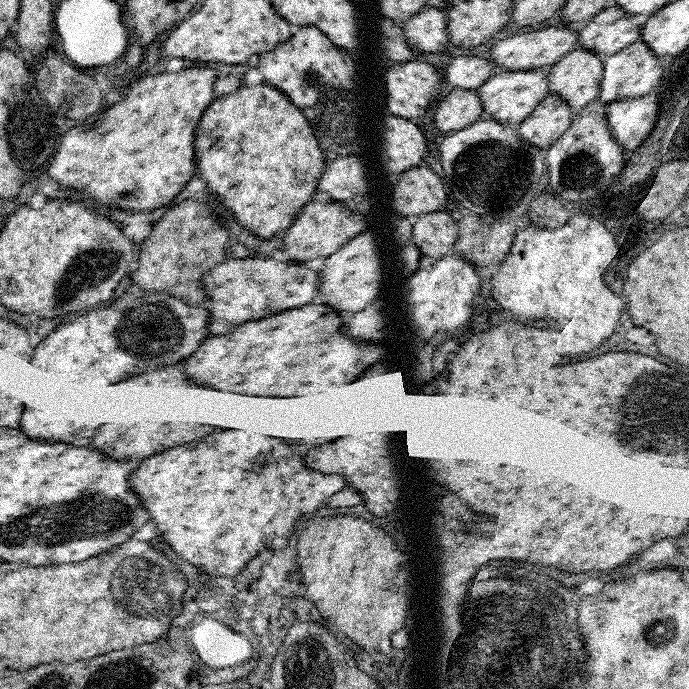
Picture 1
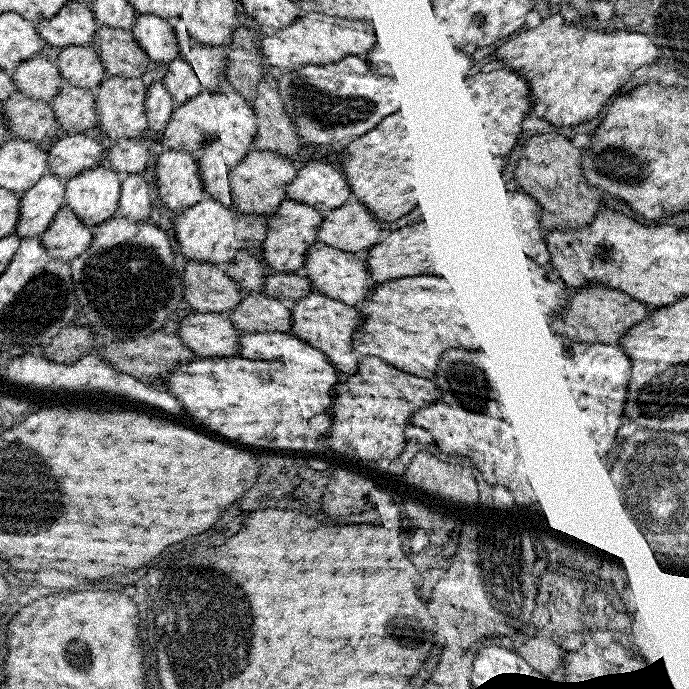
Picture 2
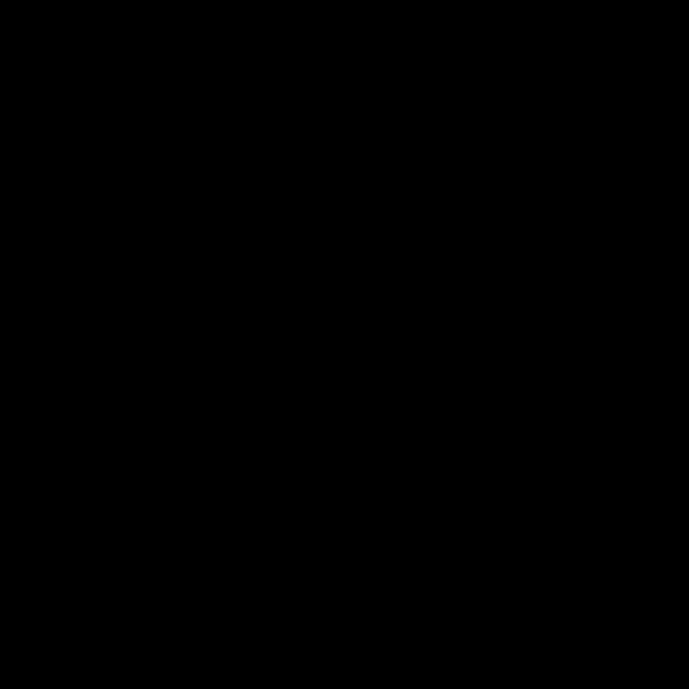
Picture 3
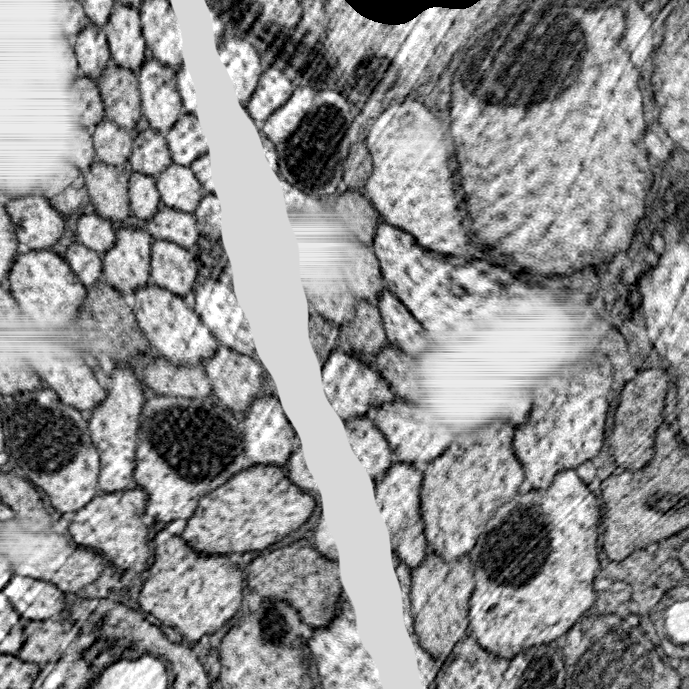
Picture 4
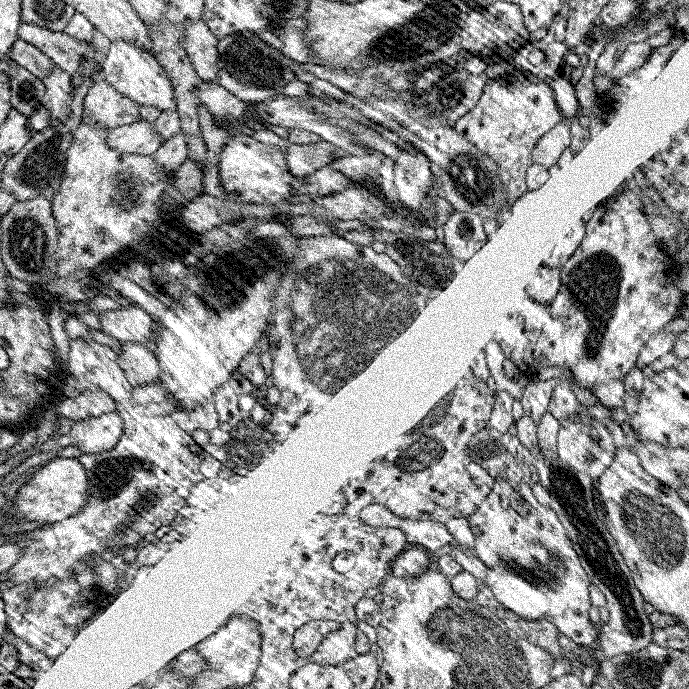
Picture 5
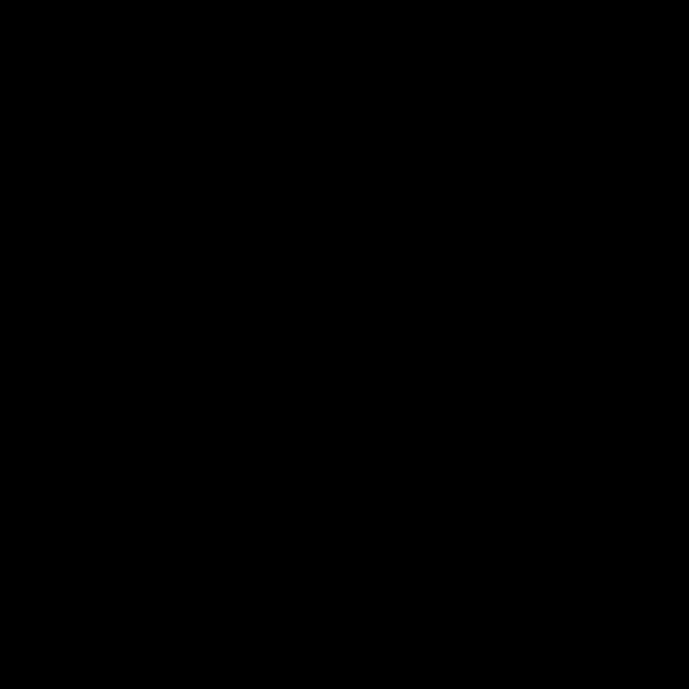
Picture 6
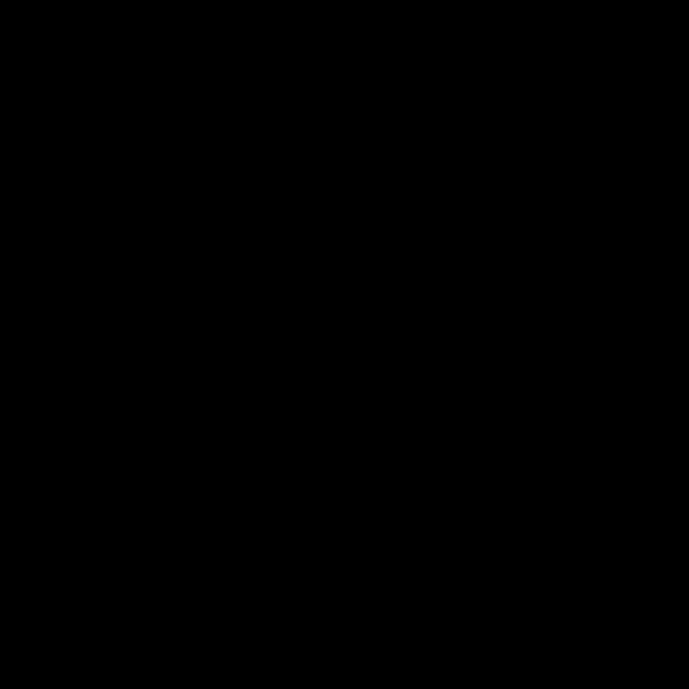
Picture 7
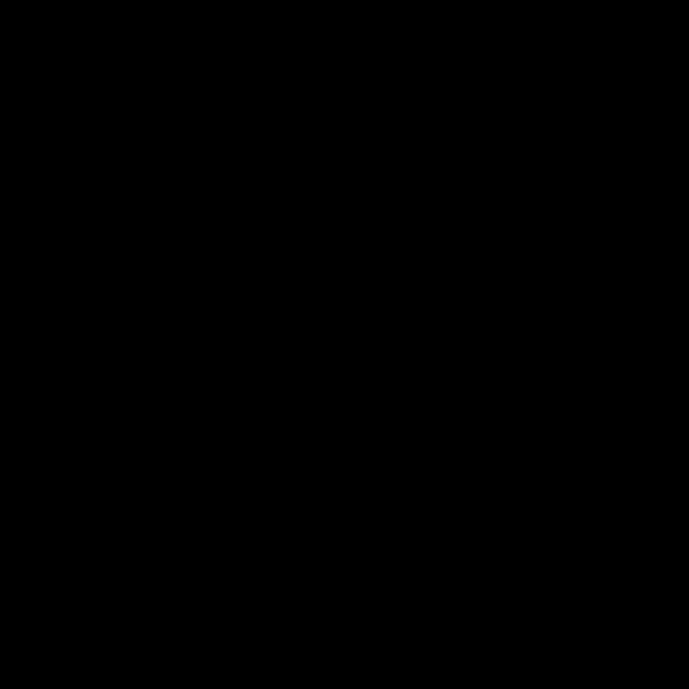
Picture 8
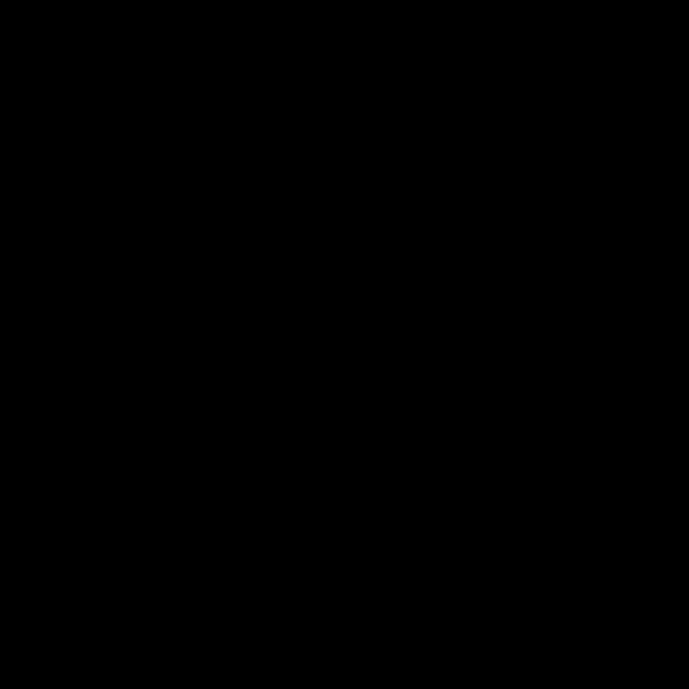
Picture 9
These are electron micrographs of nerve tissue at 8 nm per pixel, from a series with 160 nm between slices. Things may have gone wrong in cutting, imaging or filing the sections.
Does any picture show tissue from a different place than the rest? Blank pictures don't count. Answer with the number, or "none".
5

